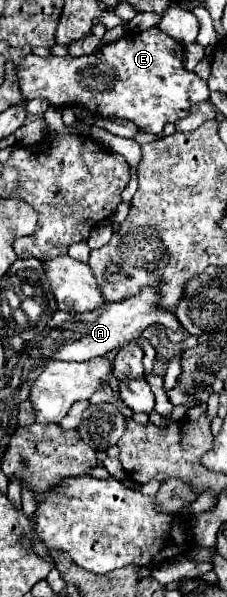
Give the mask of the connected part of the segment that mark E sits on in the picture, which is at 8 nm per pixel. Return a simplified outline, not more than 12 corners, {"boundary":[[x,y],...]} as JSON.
{"boundary":[[158,26],[90,56],[26,56],[26,100],[160,134],[206,102]]}

